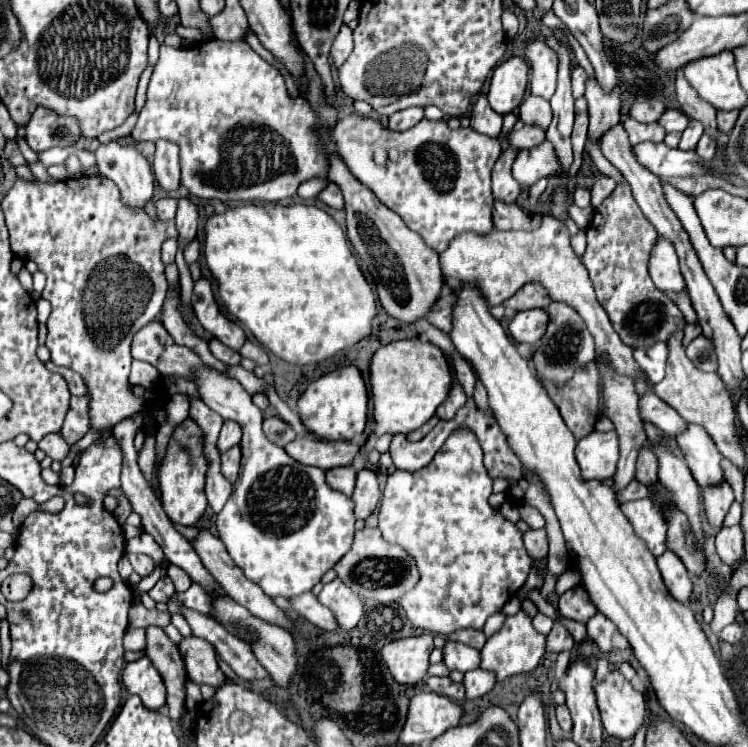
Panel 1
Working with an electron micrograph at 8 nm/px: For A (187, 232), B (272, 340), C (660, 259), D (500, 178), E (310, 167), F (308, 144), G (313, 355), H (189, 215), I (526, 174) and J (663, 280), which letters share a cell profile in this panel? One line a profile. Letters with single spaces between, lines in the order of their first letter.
A H
B G
C J
D
E F
I

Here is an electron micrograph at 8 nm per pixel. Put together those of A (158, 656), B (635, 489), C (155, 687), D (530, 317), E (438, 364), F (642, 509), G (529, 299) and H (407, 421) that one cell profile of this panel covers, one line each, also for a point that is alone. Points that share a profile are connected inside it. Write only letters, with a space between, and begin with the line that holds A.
A
B
C
D
E H
F
G

